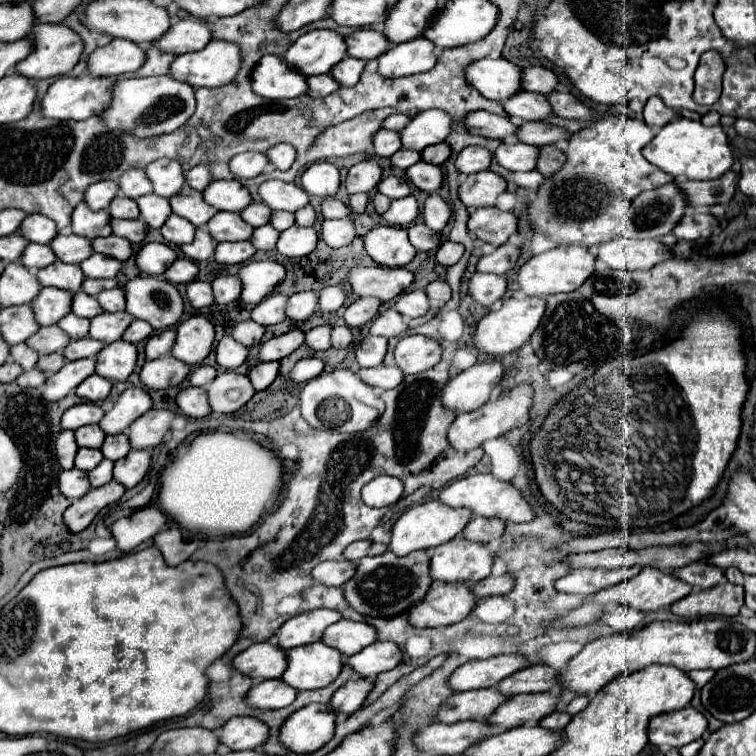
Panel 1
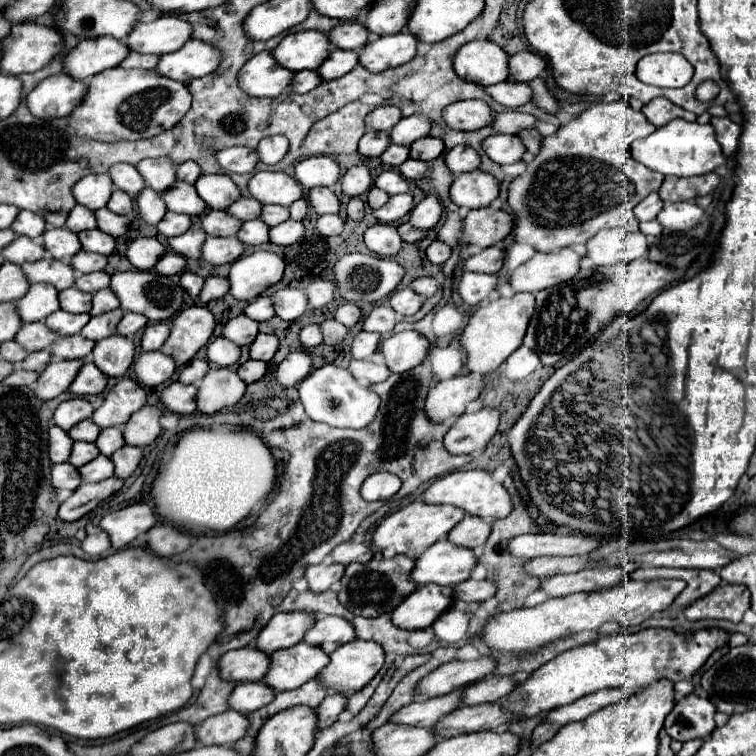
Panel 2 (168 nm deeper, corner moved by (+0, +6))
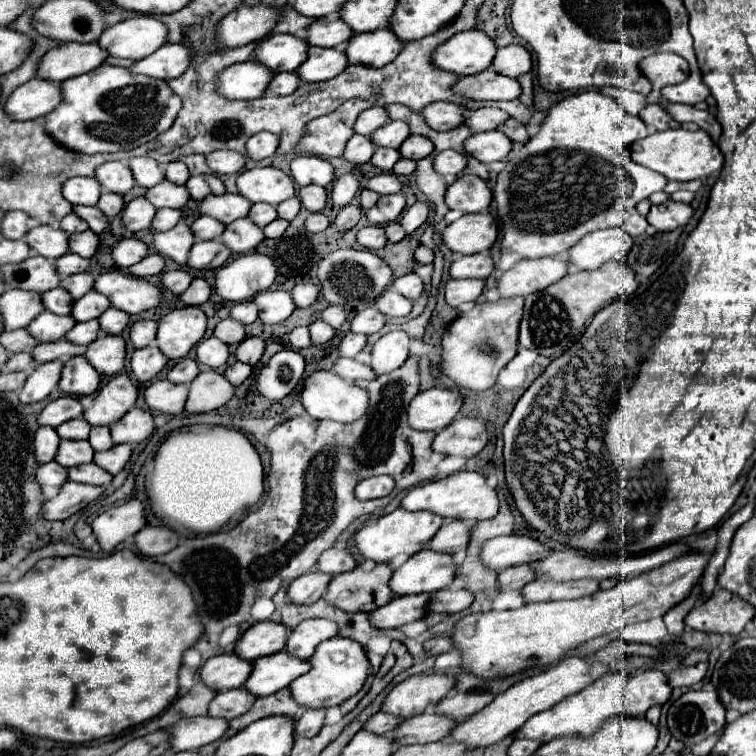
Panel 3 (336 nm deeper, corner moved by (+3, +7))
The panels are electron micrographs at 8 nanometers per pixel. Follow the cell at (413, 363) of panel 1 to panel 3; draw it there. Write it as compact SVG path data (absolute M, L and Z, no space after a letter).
M400 330L382 336L372 348L372 370L378 376L396 370L408 358L408 344L408 334Z

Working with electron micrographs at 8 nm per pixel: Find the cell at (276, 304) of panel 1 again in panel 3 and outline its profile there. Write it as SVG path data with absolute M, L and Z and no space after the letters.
M240 302L234 304L234 308L230 310L230 318L242 322L242 324L252 324L258 318L258 308L254 302Z

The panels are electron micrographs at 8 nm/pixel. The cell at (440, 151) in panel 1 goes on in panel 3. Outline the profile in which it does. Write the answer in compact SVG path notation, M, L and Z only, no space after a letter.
M408 136L404 144L400 146L400 156L410 158L410 160L420 160L426 158L434 150L434 144L424 138L424 136Z

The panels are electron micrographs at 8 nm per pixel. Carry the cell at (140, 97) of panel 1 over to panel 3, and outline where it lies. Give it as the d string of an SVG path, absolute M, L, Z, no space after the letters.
M108 64L60 82L60 90L62 100L44 116L44 130L58 144L64 144L64 148L84 154L138 148L168 130L182 108L180 96L176 96L164 80L142 74L134 76L128 68Z

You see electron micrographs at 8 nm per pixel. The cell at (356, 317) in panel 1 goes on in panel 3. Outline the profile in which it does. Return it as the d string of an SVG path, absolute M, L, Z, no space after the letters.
M328 306L328 308L322 312L322 320L324 320L326 324L330 324L332 328L340 328L346 318L348 318L348 316L346 316L346 310L340 308L340 306Z

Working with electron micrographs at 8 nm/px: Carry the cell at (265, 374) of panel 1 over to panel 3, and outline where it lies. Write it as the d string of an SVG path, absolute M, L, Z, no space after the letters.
M234 362L232 366L226 368L224 372L224 378L232 384L232 386L240 386L248 376L250 376L252 368L248 364L242 364L242 362Z

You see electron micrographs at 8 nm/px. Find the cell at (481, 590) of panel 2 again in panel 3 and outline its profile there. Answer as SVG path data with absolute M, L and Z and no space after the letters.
M440 590L440 592L434 592L430 596L428 612L434 612L434 614L458 614L458 612L466 610L470 604L472 604L472 594L470 592L464 592L464 590L456 590L456 592Z

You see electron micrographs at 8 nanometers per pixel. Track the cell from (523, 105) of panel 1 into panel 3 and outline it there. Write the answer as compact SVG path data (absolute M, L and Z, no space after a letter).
M486 68L474 76L462 76L454 86L454 94L470 100L514 100L520 96L520 84L514 78L500 76L492 68Z

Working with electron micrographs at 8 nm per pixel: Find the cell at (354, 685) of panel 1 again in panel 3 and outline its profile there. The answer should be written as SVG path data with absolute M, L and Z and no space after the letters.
M308 708L308 710L296 720L296 734L304 736L304 738L316 736L316 734L320 732L322 724L324 724L324 716L326 716L326 712Z

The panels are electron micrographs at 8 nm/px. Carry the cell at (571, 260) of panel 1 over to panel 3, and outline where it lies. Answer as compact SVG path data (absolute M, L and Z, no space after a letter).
M558 256L520 260L498 280L500 298L528 296L528 294L540 292L550 284L554 284L556 280L562 280L566 276L566 270L568 270L566 260Z

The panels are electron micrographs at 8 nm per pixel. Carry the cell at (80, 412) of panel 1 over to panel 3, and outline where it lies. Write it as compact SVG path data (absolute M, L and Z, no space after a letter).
M60 396L46 404L46 408L38 416L38 424L58 428L62 422L68 422L80 416L82 416L80 400L74 396Z

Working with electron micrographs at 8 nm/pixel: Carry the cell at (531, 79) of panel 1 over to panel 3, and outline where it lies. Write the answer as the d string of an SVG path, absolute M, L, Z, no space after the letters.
M510 44L510 46L504 46L504 48L498 48L494 60L492 60L492 68L504 76L510 76L512 72L512 78L518 78L520 74L526 74L530 72L532 68L532 56L530 52L520 46L520 44Z

